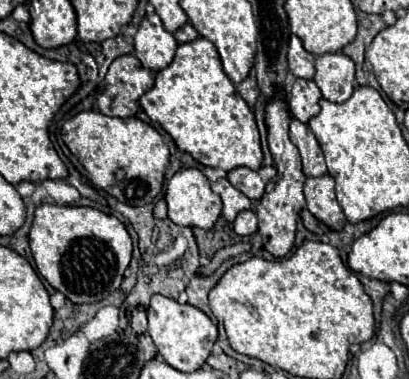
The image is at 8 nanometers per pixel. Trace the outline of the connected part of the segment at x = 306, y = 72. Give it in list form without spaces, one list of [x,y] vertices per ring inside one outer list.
[[[291,36],[289,40],[289,50],[287,50],[287,62],[289,62],[289,70],[297,76],[297,78],[313,78],[315,74],[315,68],[313,68],[313,62],[315,62],[315,56],[309,54],[301,40],[297,36]]]

